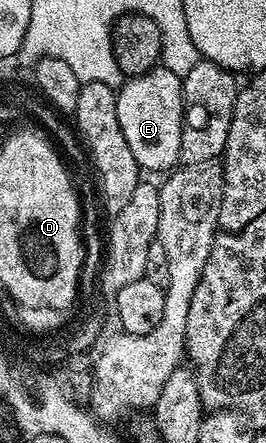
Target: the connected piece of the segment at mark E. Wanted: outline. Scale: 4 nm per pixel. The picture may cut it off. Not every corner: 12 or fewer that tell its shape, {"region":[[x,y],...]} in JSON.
{"region":[[157,66],[125,79],[118,126],[145,173],[177,167],[184,86]]}

